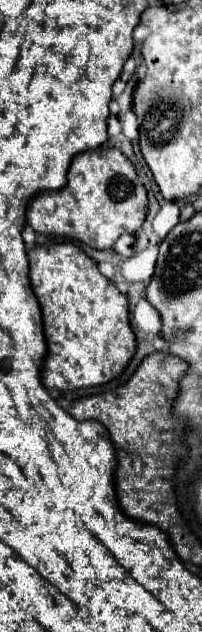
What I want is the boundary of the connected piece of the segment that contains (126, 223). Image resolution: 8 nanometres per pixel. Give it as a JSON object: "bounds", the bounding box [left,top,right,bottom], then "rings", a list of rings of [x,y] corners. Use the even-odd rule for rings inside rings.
{"bounds":[26,149,148,249],"rings":[[[92,149],[78,153],[68,169],[68,183],[60,191],[40,191],[26,213],[36,233],[70,237],[94,249],[110,249],[122,233],[136,233],[148,209],[146,189],[138,183],[134,165],[118,149]]]}

